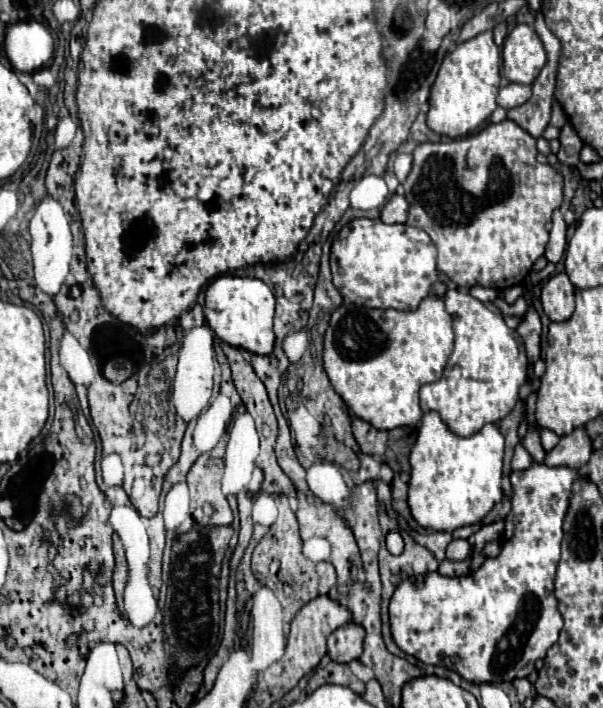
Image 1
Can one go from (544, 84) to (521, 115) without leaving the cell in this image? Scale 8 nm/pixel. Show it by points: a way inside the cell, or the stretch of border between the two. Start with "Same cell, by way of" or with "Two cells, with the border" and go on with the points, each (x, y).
Same cell, by way of (525, 108)

